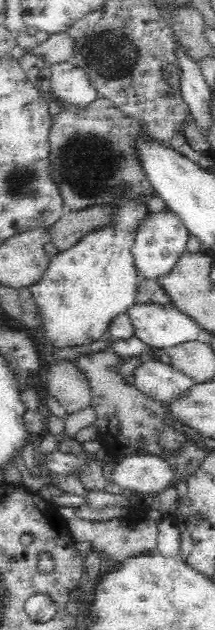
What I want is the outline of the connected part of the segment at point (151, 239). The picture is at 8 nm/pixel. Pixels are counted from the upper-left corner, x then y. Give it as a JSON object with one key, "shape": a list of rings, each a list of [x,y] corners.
{"shape":[[[168,209],[155,214],[147,214],[139,227],[140,230],[135,233],[134,245],[130,249],[134,258],[134,269],[136,269],[138,279],[156,282],[158,278],[165,277],[174,269],[185,252],[189,232],[181,219]]]}

